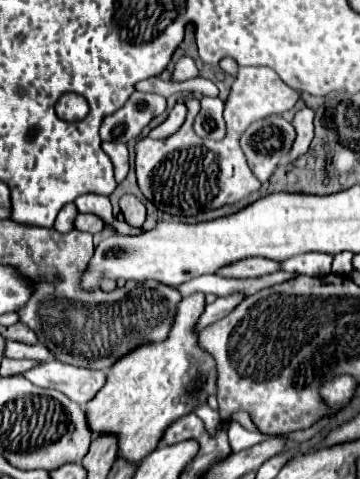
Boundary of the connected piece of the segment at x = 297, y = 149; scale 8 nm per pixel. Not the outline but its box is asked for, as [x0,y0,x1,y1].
[289,107,313,161]

